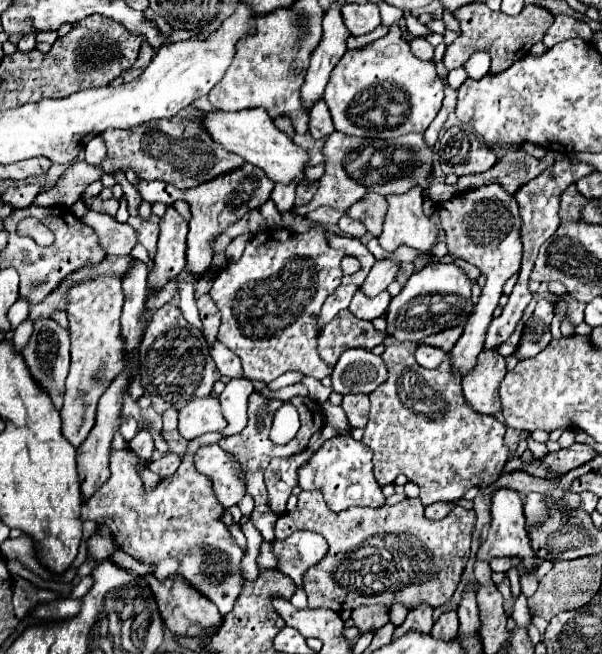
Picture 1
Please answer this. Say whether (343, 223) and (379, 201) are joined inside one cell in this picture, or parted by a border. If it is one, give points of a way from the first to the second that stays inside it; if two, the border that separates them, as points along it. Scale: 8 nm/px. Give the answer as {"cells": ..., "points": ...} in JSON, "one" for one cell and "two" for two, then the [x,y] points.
{"cells":"two","points":[[345,213],[348,216],[350,216],[350,218],[362,222],[362,224],[366,227],[367,233]]}

